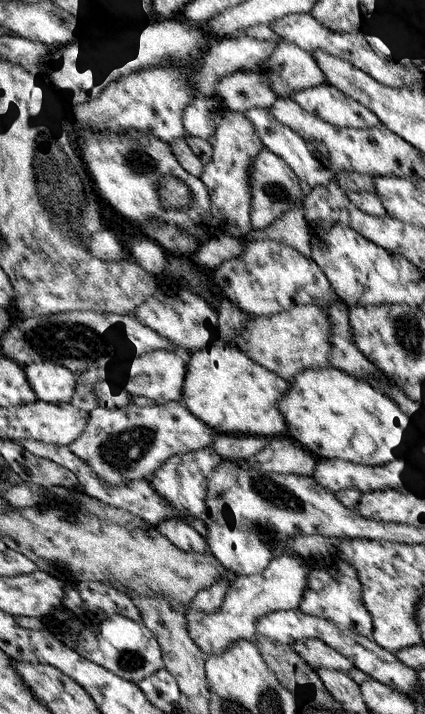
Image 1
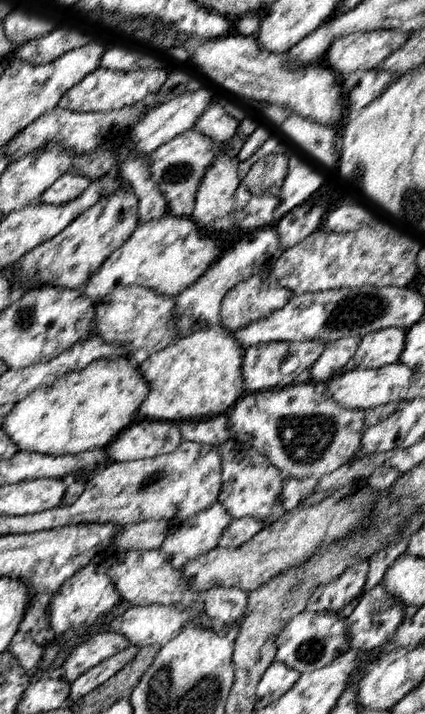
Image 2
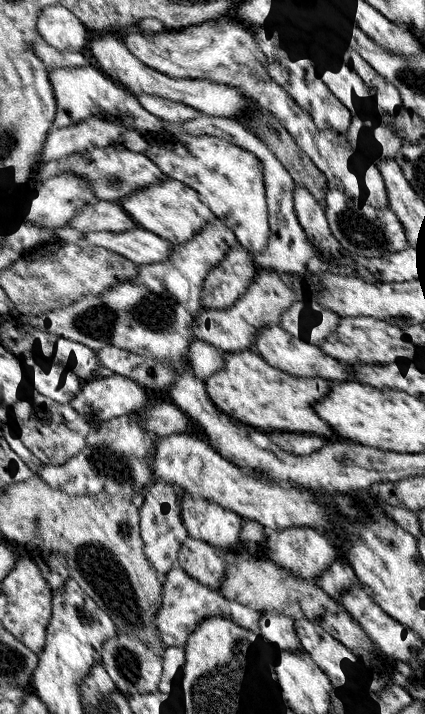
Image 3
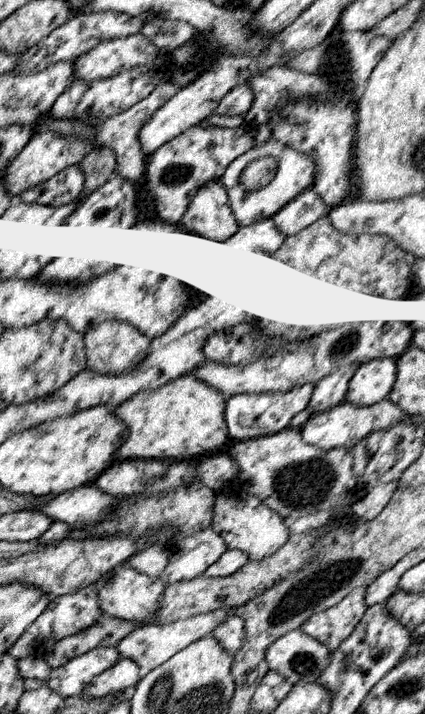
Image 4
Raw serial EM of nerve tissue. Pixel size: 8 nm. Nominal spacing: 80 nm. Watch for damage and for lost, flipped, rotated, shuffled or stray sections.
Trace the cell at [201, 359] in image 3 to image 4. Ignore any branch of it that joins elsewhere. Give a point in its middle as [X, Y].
[247, 417]

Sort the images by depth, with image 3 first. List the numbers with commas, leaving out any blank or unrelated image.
3, 4, 2, 1

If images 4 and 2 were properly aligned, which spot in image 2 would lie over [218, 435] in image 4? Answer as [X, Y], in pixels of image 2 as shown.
[229, 390]

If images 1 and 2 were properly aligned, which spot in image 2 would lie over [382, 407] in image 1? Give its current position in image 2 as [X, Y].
[49, 397]

